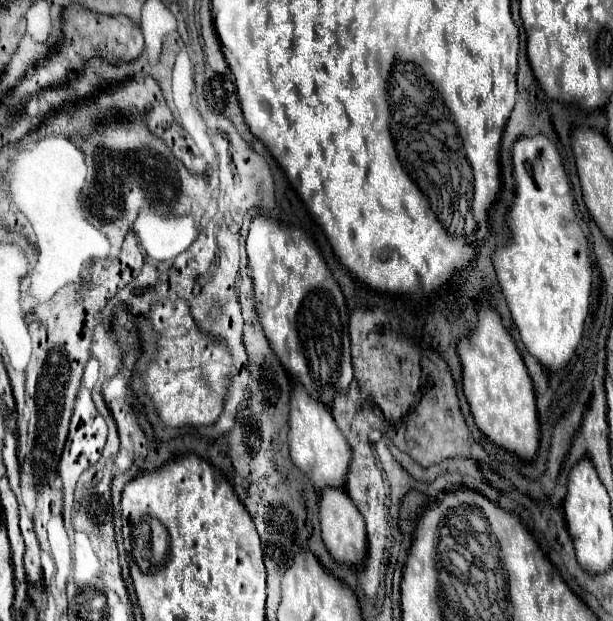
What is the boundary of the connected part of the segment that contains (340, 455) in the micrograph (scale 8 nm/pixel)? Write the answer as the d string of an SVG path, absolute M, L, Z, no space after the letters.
M293 381L293 395L289 401L289 451L293 463L307 473L315 489L343 487L351 461L349 445L341 435L331 411L321 401L315 401L307 389L297 385L297 381Z

